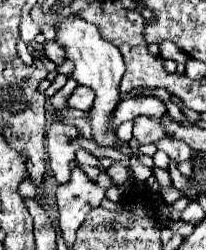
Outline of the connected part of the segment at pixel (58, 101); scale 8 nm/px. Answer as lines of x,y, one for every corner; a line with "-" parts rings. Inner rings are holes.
69,77
67,83
65,83
65,87
63,87
63,89
61,89
53,99
51,99
51,105
53,105
55,109
65,109
65,107
67,107
67,105
65,105
65,99
73,93
75,87
77,87
77,83
73,83
73,79

